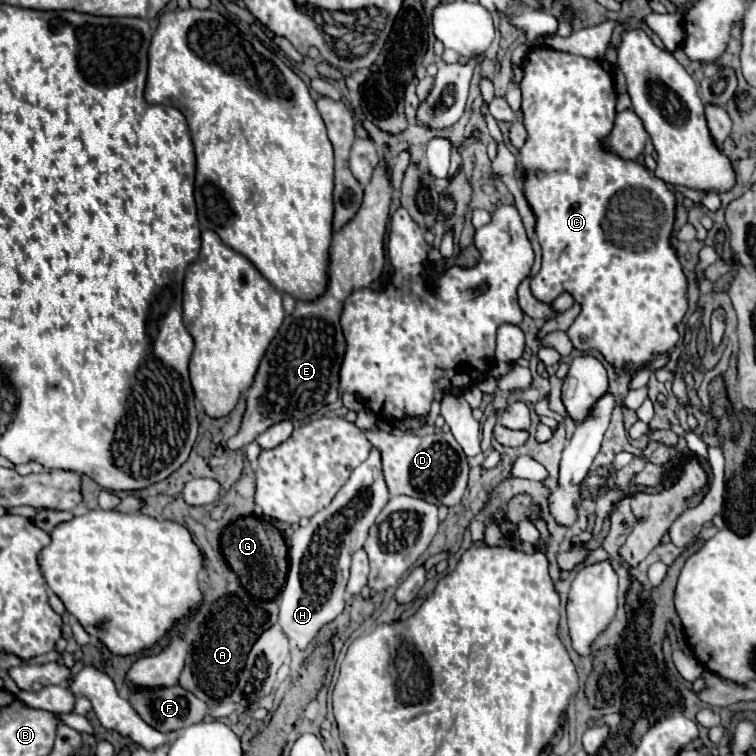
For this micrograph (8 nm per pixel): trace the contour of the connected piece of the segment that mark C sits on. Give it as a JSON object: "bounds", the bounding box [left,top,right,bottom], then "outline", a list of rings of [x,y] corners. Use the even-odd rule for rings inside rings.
{"bounds":[519,45,687,373],"outline":[[[537,45],[535,49],[531,47],[523,59],[521,65],[525,77],[521,79],[521,109],[525,113],[525,127],[527,127],[527,143],[521,147],[521,155],[519,155],[519,165],[525,171],[525,183],[523,183],[523,191],[525,197],[537,217],[537,225],[535,225],[535,233],[537,233],[537,241],[543,247],[543,263],[539,273],[531,279],[531,293],[537,301],[541,303],[553,303],[555,297],[561,291],[569,291],[573,295],[573,299],[577,303],[581,303],[580,314],[567,330],[569,339],[573,341],[573,347],[577,347],[579,351],[601,351],[603,357],[617,369],[617,373],[623,373],[625,369],[635,371],[643,365],[649,363],[649,359],[655,353],[667,353],[679,339],[681,335],[677,333],[675,325],[683,321],[685,311],[687,311],[687,297],[685,297],[685,287],[687,287],[687,279],[681,271],[681,265],[675,257],[675,249],[671,247],[671,231],[673,231],[673,215],[675,215],[675,193],[669,189],[669,185],[657,177],[653,177],[647,167],[635,163],[635,161],[623,161],[607,151],[603,151],[601,147],[601,139],[609,135],[609,131],[613,129],[613,119],[615,119],[615,103],[617,103],[617,95],[615,95],[615,87],[613,87],[613,79],[609,73],[603,71],[599,61],[581,57],[581,55],[571,55],[571,53],[563,53],[563,51],[555,51],[551,47],[545,45]],[[611,239],[629,239],[629,247],[621,247]]]}

